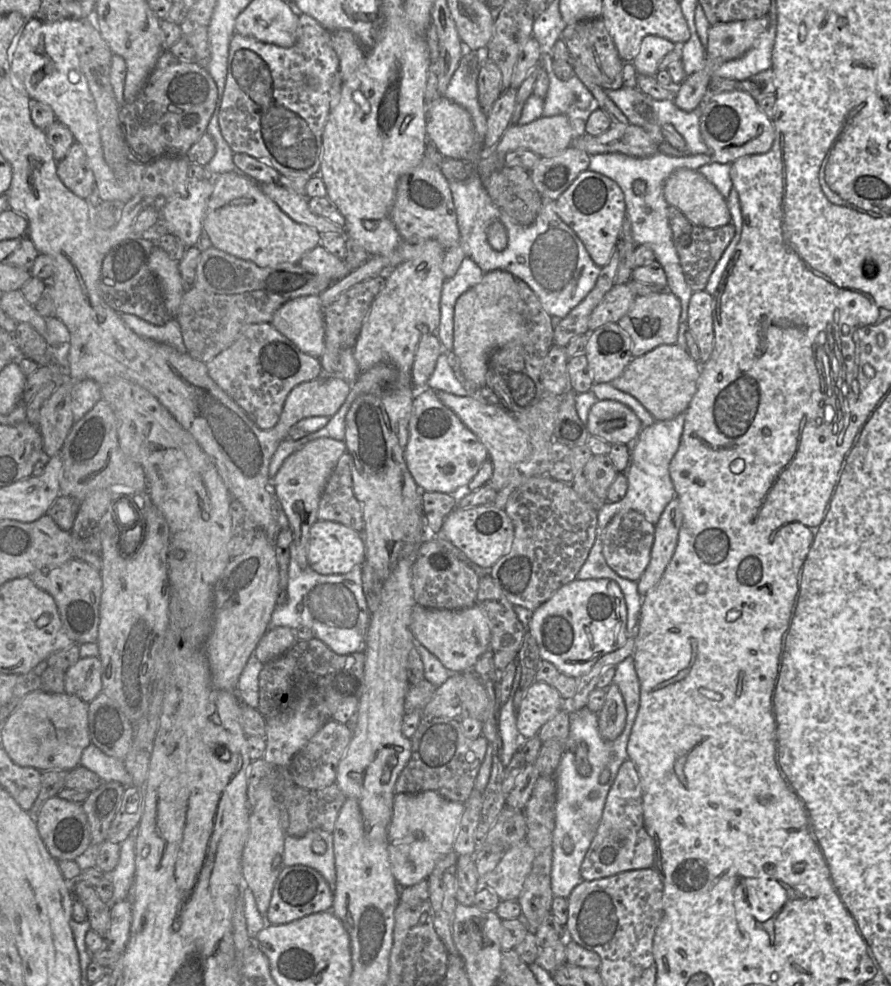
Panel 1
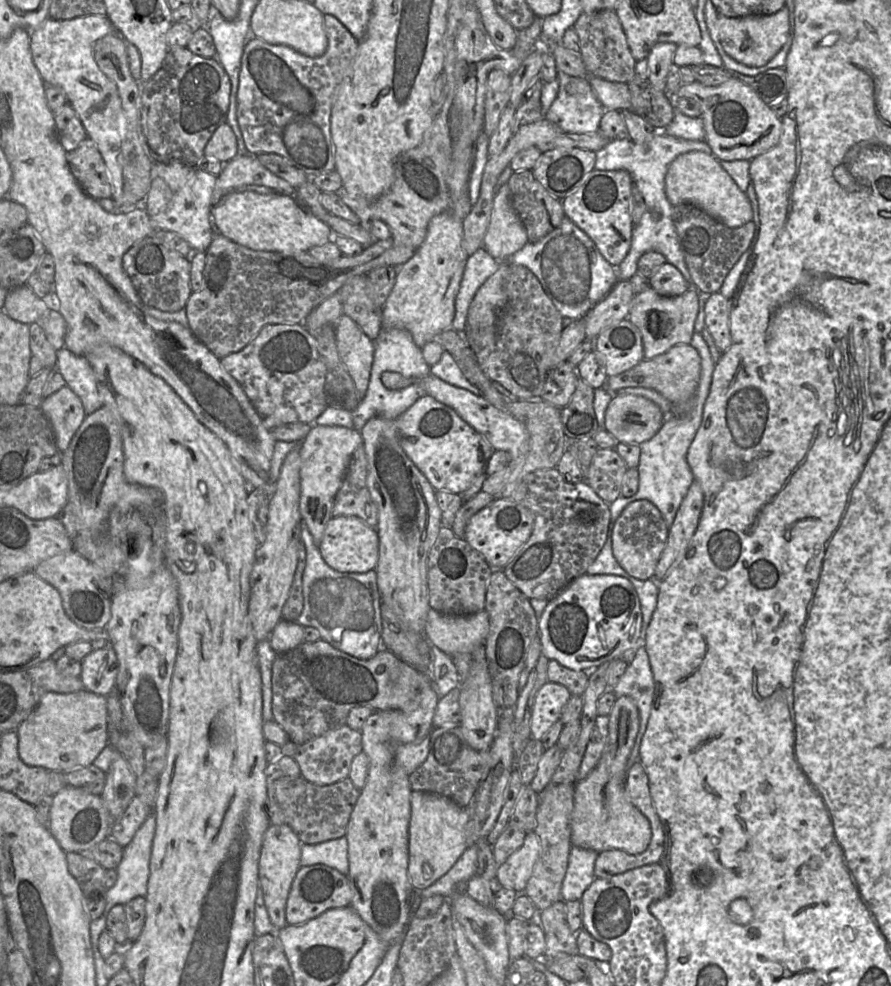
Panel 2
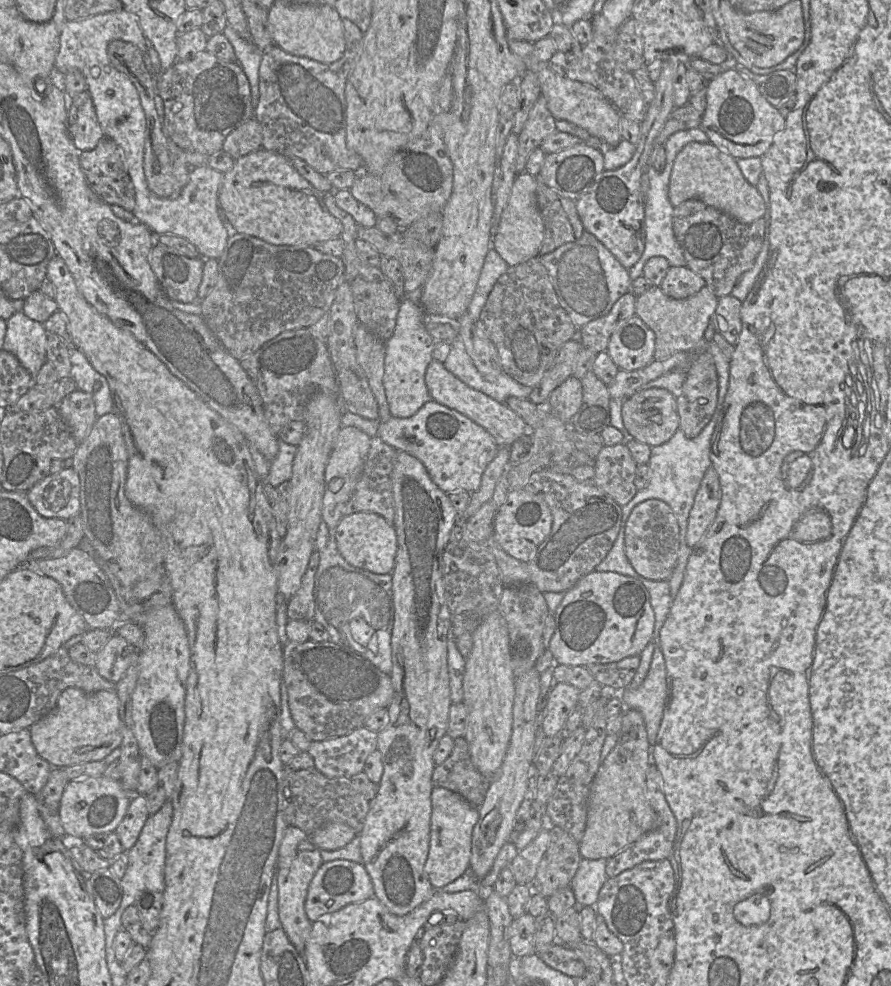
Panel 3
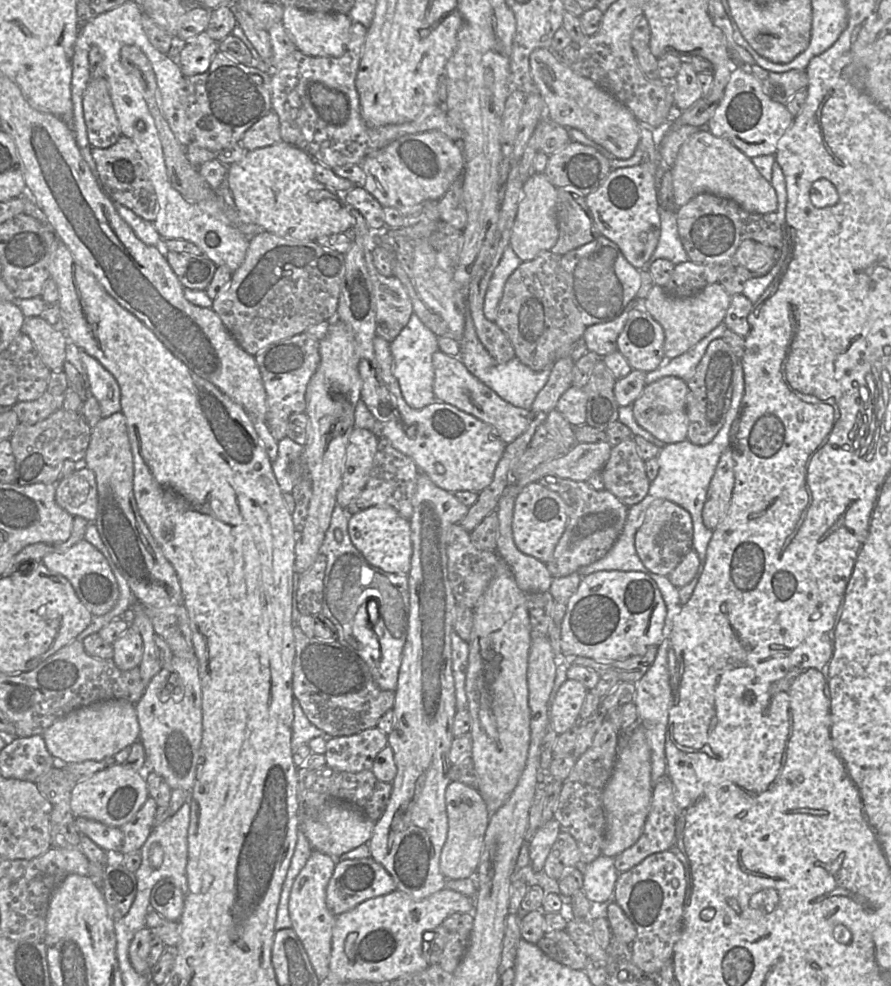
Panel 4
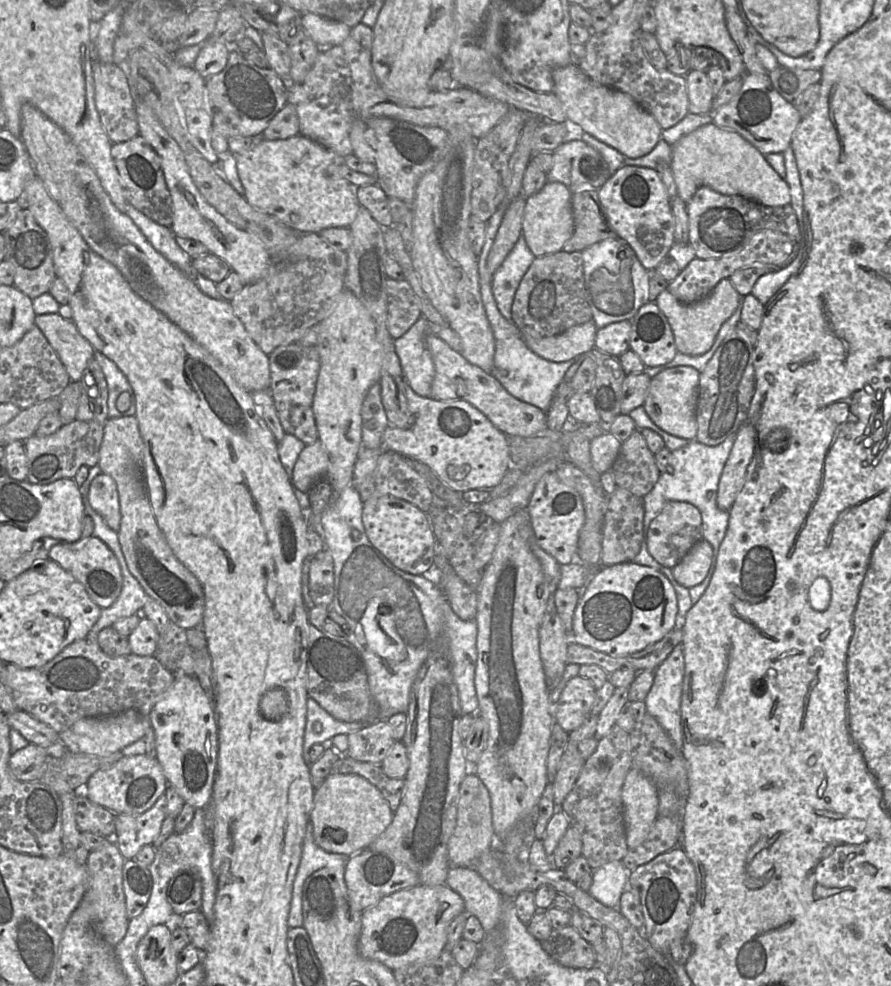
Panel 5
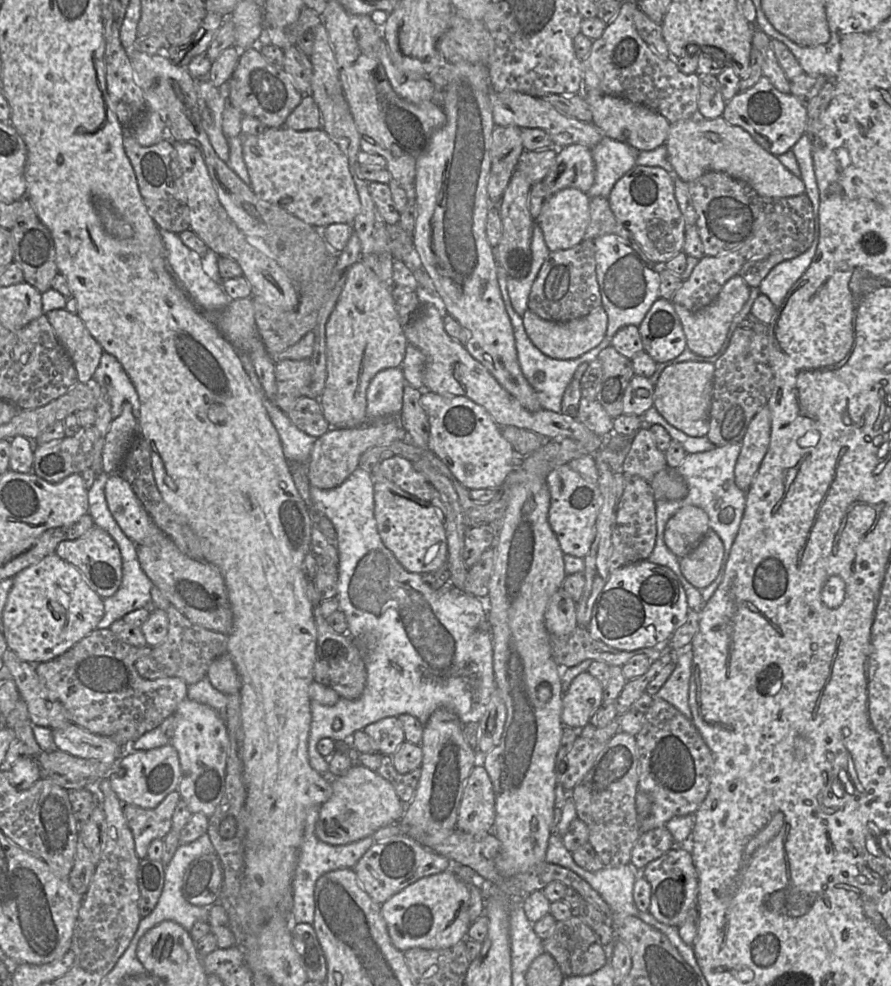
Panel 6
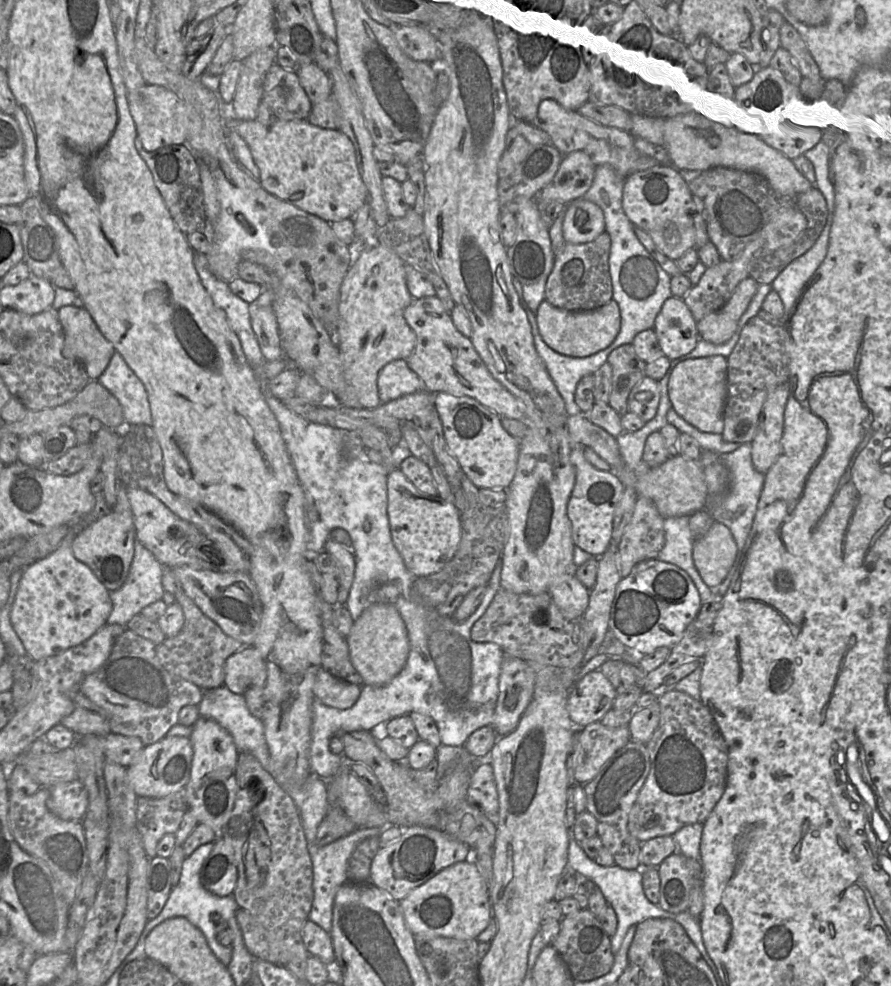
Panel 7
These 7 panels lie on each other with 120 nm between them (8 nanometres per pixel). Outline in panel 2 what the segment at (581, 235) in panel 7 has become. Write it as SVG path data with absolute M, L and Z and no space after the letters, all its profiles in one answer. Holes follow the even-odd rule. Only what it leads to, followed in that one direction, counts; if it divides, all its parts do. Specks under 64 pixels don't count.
M503 185L493 202L490 223L482 248L499 262L507 262L529 242L527 232L510 201L508 185Z

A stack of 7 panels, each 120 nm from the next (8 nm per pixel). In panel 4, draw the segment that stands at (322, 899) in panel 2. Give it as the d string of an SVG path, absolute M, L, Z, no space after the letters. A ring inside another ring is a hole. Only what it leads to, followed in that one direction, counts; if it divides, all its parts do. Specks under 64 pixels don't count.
M371 856L361 859L337 861L326 888L326 905L335 916L355 908L360 903L383 896L396 890L395 883L387 870Z

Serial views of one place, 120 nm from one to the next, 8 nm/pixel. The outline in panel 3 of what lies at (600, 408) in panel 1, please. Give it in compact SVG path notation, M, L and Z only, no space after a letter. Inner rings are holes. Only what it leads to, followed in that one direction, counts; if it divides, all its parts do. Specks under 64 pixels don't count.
M649 388L635 392L623 400L621 414L629 438L651 447L667 442L679 430L677 398L664 388Z

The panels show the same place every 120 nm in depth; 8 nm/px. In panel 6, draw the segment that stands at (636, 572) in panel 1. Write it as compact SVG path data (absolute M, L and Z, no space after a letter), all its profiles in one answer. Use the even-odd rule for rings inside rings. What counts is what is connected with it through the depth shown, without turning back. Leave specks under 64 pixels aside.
M700 507L680 508L666 523L664 542L678 558L683 558L700 544L710 531L707 513Z

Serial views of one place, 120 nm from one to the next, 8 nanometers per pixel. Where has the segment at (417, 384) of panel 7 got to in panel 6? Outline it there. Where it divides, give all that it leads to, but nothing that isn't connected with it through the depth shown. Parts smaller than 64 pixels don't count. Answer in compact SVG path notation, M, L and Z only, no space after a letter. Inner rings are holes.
M387 368L379 372L367 390L367 422L383 423L395 419L403 405L406 385L401 368Z

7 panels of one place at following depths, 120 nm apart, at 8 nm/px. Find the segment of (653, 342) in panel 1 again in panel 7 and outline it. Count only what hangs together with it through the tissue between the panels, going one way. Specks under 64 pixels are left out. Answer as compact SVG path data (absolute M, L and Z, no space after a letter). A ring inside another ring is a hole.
M750 276L742 280L722 308L697 322L700 339L715 345L727 342L734 334L738 321L755 295L758 285Z

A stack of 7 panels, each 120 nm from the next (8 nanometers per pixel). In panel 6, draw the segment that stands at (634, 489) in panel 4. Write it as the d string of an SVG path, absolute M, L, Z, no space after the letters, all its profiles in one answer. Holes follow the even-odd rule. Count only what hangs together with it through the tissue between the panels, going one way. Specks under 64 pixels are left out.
M640 428L633 436L623 463L624 476L638 476L651 482L666 467L665 455L657 448L654 435L649 428Z

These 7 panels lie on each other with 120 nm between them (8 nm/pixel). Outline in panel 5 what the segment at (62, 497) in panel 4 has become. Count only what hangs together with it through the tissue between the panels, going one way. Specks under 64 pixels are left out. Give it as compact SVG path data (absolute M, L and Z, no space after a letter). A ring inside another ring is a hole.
M103 473L97 475L88 490L88 502L106 525L117 532L121 513L117 485L112 477Z

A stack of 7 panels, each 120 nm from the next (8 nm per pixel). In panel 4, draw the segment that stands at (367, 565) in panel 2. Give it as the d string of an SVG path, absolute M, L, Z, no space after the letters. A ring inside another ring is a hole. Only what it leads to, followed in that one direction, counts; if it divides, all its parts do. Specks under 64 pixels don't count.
M372 506L353 514L348 523L348 532L353 545L363 554L369 563L385 572L408 575L412 557L410 521L403 518L394 508L390 506Z

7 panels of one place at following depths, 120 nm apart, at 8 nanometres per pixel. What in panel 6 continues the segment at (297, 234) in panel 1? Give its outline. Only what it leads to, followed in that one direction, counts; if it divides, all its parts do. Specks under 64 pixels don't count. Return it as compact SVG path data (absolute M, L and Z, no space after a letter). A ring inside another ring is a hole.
M284 126L267 128L262 134L245 135L242 140L250 187L258 198L282 207L317 229L336 223L353 223L360 211L360 198L349 160L338 143L322 128L306 131L296 131Z

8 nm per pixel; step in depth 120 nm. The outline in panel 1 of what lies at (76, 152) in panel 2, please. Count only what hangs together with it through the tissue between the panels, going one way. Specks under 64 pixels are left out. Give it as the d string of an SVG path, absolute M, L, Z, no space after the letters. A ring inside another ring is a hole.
M77 142L57 163L57 175L76 196L87 199L95 191L95 176L84 148Z

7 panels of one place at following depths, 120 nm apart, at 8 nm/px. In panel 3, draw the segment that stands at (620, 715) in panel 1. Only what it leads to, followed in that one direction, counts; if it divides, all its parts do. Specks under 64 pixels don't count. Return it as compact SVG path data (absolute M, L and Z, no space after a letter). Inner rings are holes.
M626 708L618 740L602 760L591 783L586 829L579 842L582 858L610 859L658 826L658 818L646 797L646 775L652 763L651 748L642 714Z

